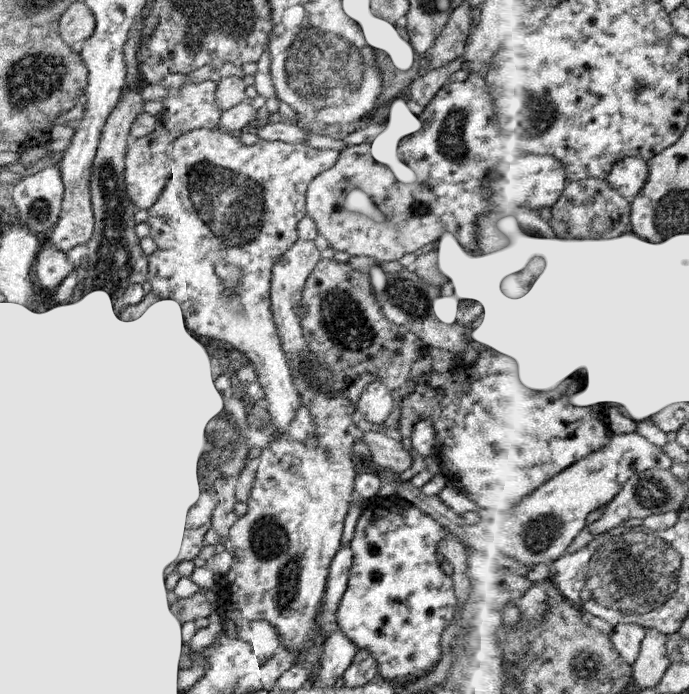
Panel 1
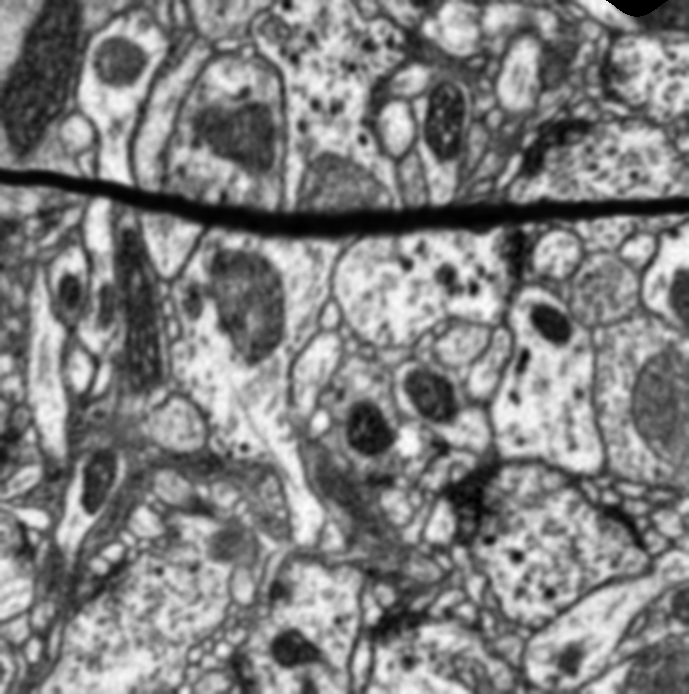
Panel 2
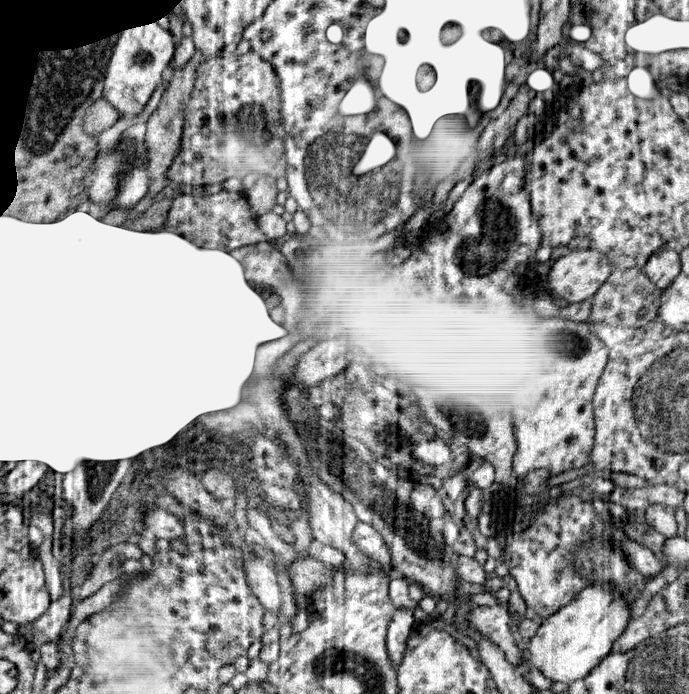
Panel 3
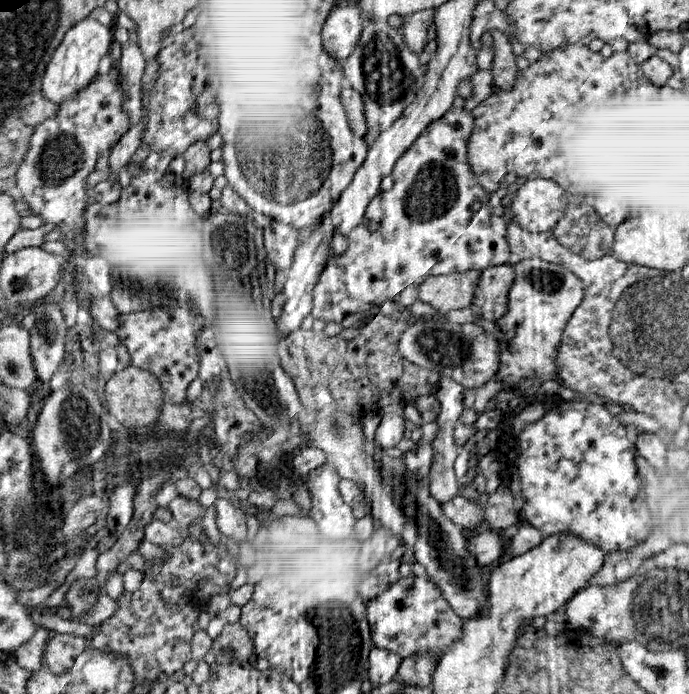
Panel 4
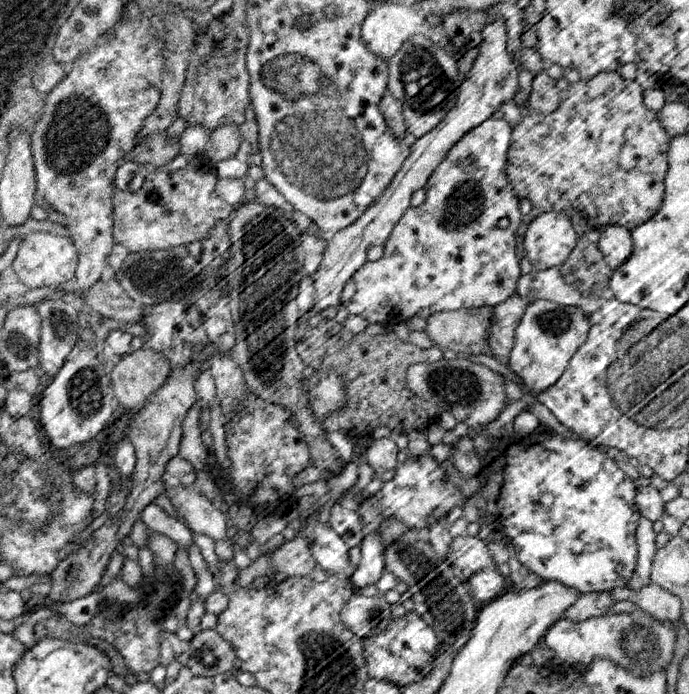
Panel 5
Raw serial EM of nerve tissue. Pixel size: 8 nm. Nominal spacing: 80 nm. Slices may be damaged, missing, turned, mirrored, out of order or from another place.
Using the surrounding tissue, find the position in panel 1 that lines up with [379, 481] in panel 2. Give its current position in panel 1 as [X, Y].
[362, 373]

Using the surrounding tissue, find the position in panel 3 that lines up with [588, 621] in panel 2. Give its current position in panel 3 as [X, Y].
[591, 612]

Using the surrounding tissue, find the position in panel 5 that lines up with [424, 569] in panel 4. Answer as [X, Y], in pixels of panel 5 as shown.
[419, 608]

